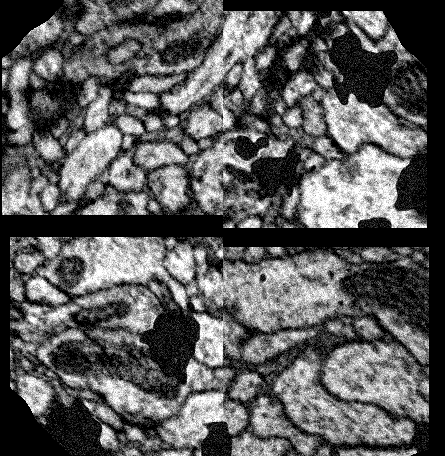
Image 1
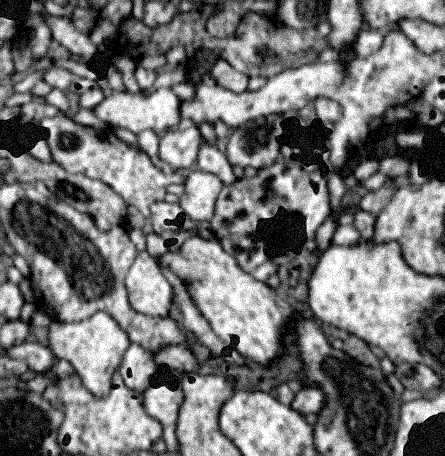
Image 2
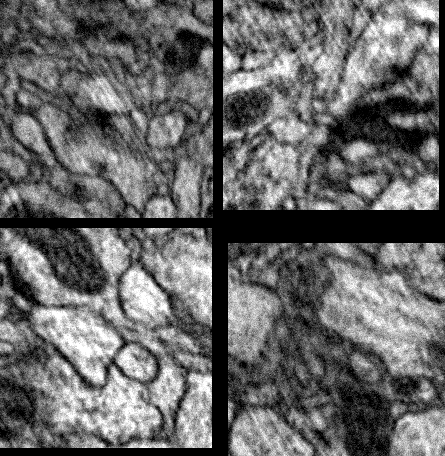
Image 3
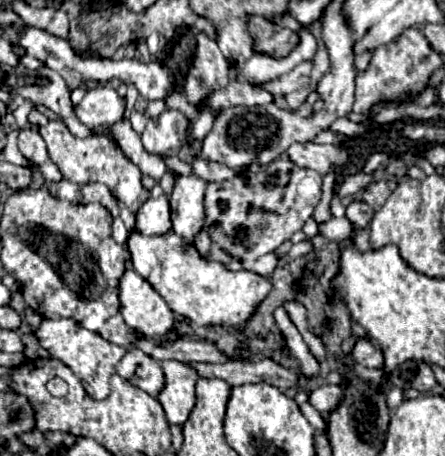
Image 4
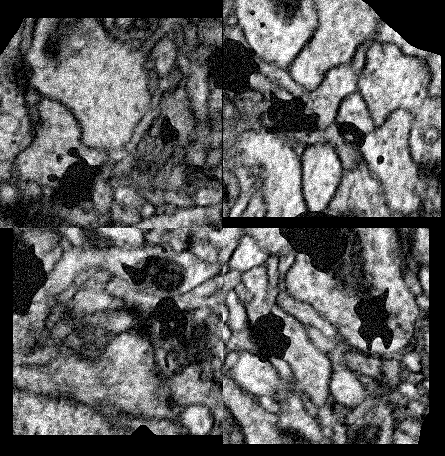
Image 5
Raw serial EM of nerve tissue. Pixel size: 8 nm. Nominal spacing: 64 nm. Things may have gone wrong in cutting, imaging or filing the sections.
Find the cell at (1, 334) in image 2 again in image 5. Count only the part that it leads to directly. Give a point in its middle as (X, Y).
(424, 244)

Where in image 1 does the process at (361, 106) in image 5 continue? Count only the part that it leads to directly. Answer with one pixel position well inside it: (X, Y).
(234, 418)

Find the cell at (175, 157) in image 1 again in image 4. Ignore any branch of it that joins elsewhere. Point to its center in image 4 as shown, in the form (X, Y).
(209, 171)

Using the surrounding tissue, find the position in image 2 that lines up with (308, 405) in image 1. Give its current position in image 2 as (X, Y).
(197, 414)

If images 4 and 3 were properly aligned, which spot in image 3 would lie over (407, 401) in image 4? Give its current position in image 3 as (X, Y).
(405, 415)

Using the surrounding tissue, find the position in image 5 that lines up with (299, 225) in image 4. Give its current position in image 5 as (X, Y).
(155, 217)

